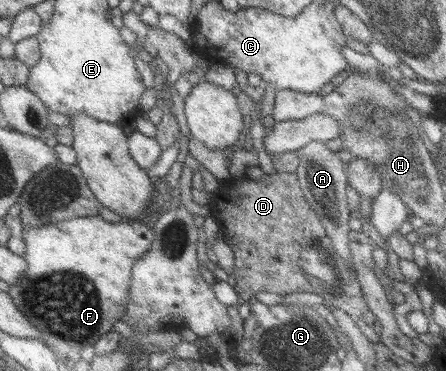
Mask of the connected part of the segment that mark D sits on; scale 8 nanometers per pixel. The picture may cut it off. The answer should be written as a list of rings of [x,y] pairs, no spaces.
[[[277,172],[275,175],[265,174],[262,178],[253,181],[246,175],[238,178],[230,177],[227,181],[219,181],[219,186],[210,194],[208,204],[210,217],[219,227],[217,240],[231,240],[237,295],[244,302],[259,291],[269,291],[281,296],[293,292],[314,292],[354,321],[362,319],[367,325],[373,325],[376,317],[367,309],[364,297],[359,291],[360,285],[355,270],[335,253],[317,212],[312,210],[309,202],[304,198],[296,175]]]

